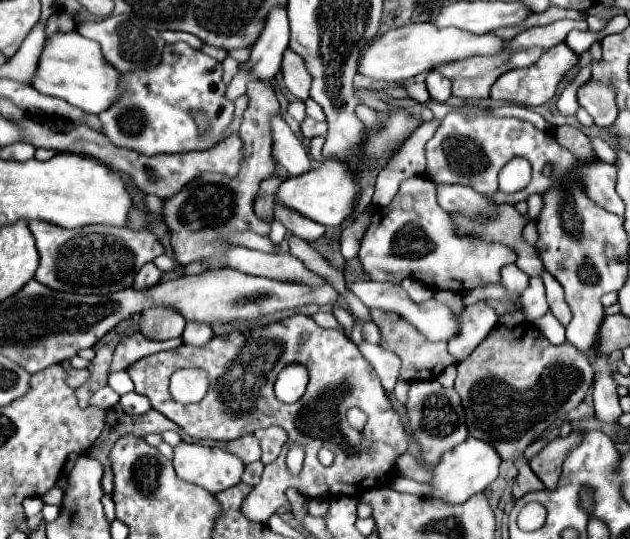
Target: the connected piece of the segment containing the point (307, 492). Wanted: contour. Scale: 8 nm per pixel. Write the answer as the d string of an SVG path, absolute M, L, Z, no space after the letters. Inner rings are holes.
M292 315L256 329L216 335L202 347L184 343L178 349L160 351L132 363L126 373L134 381L136 393L146 395L156 411L164 413L194 439L228 441L254 433L260 427L278 425L288 433L290 441L300 441L304 445L306 459L300 475L290 475L286 459L280 455L274 463L264 467L260 481L262 487L256 485L246 497L242 511L248 519L258 523L266 523L280 507L290 511L290 503L284 495L288 487L296 487L304 497L314 499L336 493L358 495L362 489L390 481L396 457L400 457L408 447L408 437L402 429L400 417L392 409L380 379L374 379L372 365L340 329L322 329L308 315ZM292 363L308 367L310 381L304 397L298 403L284 405L274 397L272 387L276 375ZM184 367L200 367L210 377L208 393L200 403L180 405L168 393L170 375ZM350 407L358 407L368 415L362 433L358 433L346 421L346 411ZM362 435L372 439L370 453L360 447L358 439ZM320 447L328 447L336 455L330 467L324 467L318 461L316 453Z

